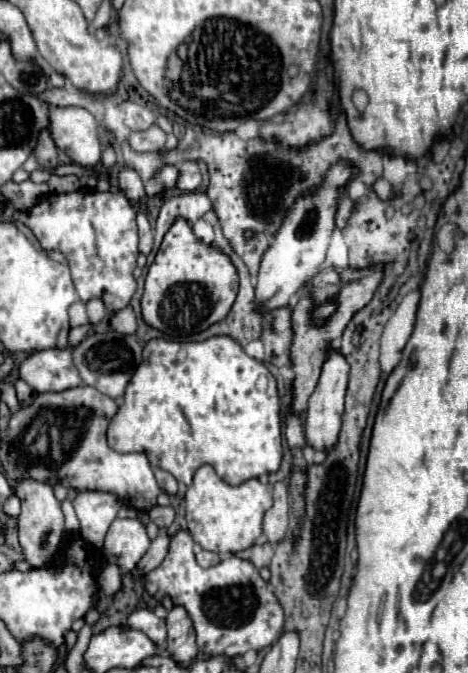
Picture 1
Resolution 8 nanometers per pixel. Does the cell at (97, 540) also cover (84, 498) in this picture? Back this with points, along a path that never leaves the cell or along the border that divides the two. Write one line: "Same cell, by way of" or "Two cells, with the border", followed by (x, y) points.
Same cell, by way of (101, 534)

